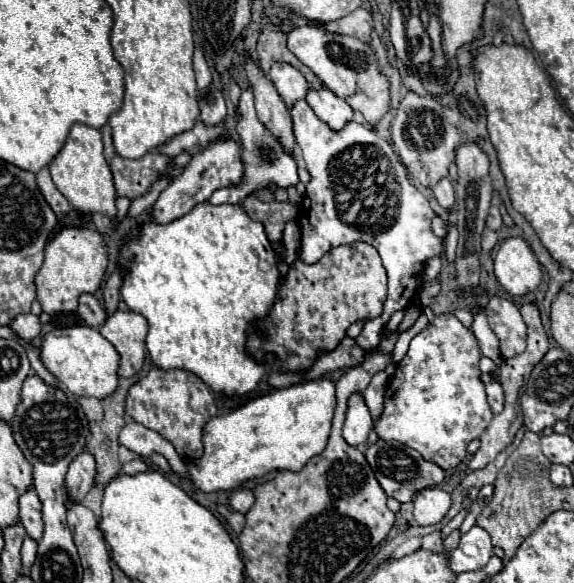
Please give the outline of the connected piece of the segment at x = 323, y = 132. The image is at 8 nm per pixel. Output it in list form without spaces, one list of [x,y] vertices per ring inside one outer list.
[[[298,100],[290,108],[290,116],[292,116],[292,128],[294,128],[296,142],[300,144],[300,150],[308,164],[308,172],[312,176],[312,180],[306,184],[306,196],[302,200],[302,208],[306,208],[306,210],[302,210],[300,218],[298,218],[298,224],[302,230],[300,260],[308,262],[308,264],[318,262],[330,248],[336,248],[340,244],[350,244],[356,240],[364,240],[378,250],[378,254],[384,262],[384,268],[388,272],[388,298],[386,298],[382,314],[374,320],[368,320],[362,328],[362,334],[356,338],[360,348],[364,348],[364,350],[376,348],[380,344],[382,330],[384,330],[386,322],[390,320],[390,316],[396,310],[408,308],[416,300],[416,292],[420,290],[420,274],[422,274],[426,262],[442,256],[442,238],[434,236],[434,232],[432,232],[434,212],[428,206],[426,196],[422,196],[410,184],[410,180],[406,176],[406,168],[398,160],[398,154],[394,152],[394,148],[390,148],[390,144],[384,142],[384,138],[380,138],[372,128],[350,122],[342,130],[332,130],[328,124],[322,124],[322,120],[318,120],[318,116],[306,104],[306,100]]]

